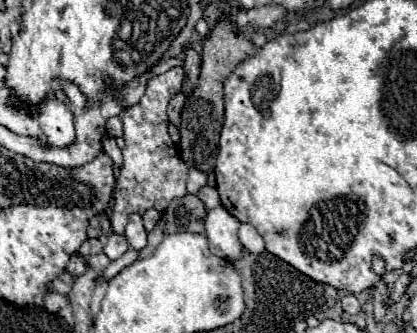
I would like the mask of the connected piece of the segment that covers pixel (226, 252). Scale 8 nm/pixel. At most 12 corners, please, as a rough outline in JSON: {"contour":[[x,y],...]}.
{"contour":[[224,207],[208,211],[206,239],[216,257],[234,263],[242,255],[240,221]]}

